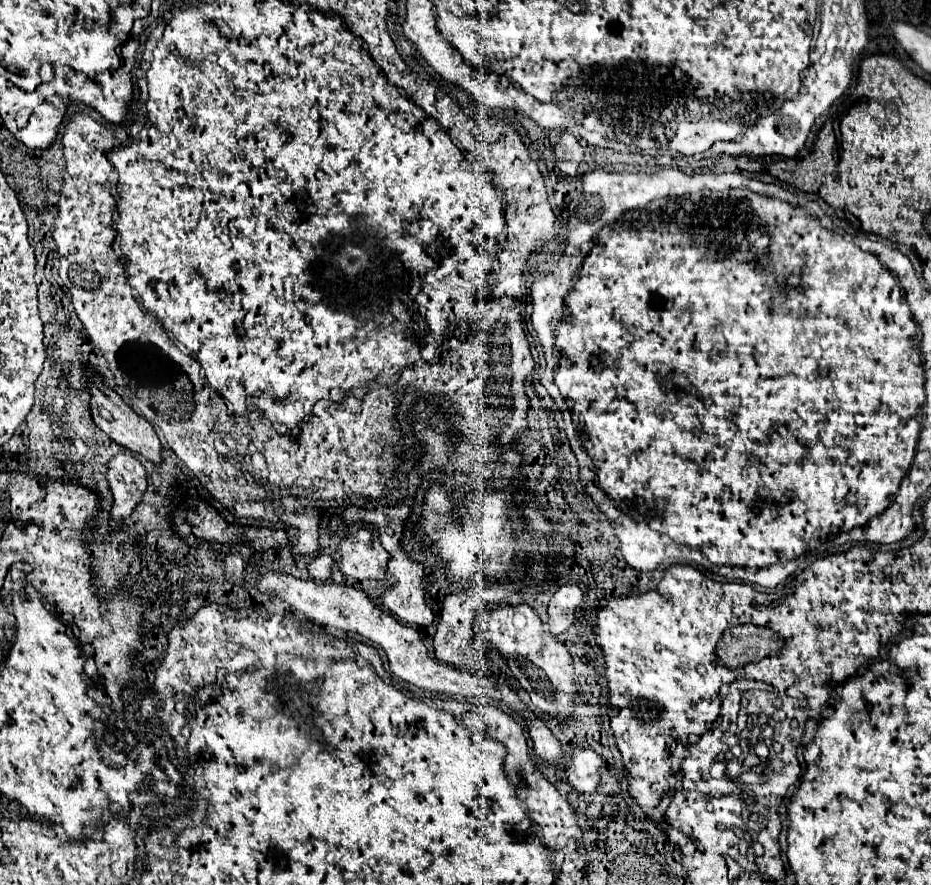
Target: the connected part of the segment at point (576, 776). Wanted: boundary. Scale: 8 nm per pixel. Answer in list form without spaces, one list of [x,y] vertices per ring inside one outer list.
[[[573,749],[573,763],[567,767],[569,783],[585,795],[593,795],[601,783],[603,759],[589,749]]]

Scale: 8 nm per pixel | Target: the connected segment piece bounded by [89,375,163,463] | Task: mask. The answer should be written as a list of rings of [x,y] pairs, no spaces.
[[[95,375],[95,379],[91,381],[91,387],[89,387],[89,393],[91,393],[91,415],[93,415],[93,421],[95,425],[107,433],[115,443],[151,459],[153,463],[161,463],[163,461],[163,447],[161,447],[161,441],[153,429],[153,425],[139,417],[115,391],[107,389],[101,379]]]

